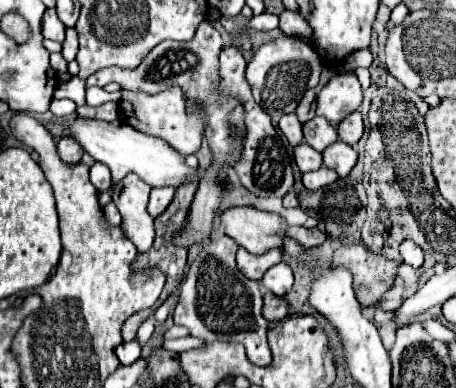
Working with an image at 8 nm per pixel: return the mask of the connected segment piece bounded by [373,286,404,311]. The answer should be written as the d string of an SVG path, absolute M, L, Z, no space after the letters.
M393 286L388 292L384 294L383 300L374 306L374 309L382 309L384 311L395 311L401 306L404 301L403 291L399 286Z

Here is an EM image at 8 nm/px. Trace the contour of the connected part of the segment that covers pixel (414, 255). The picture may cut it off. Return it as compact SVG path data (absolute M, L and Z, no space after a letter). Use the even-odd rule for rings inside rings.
M405 240L399 250L401 250L401 258L405 264L409 264L413 268L419 268L423 264L423 250L415 242Z

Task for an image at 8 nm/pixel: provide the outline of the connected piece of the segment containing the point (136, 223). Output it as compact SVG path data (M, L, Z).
M130 173L120 182L120 189L114 190L113 202L123 216L123 232L137 250L147 252L155 238L153 218L147 212L151 187L141 182L135 173Z

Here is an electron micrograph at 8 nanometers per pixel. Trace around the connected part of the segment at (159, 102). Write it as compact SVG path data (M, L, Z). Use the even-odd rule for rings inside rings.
M177 86L173 90L167 90L165 94L141 94L141 92L127 92L122 90L120 100L120 109L123 114L134 114L128 118L128 123L147 134L155 134L155 126L163 128L163 136L169 144L173 144L173 148L177 148L181 154L193 154L197 152L199 146L199 138L197 132L203 136L203 116L195 110L195 112L187 112L185 108L185 96L181 94L181 90L177 90Z

